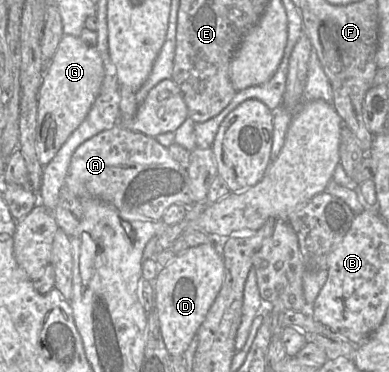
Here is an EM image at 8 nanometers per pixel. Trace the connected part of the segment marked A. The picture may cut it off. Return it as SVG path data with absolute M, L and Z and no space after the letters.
M121 125L101 132L76 149L71 158L65 186L79 199L97 198L112 205L126 220L160 221L168 207L173 204L186 207L193 205L187 169L175 161L168 148L155 138L130 131Z

